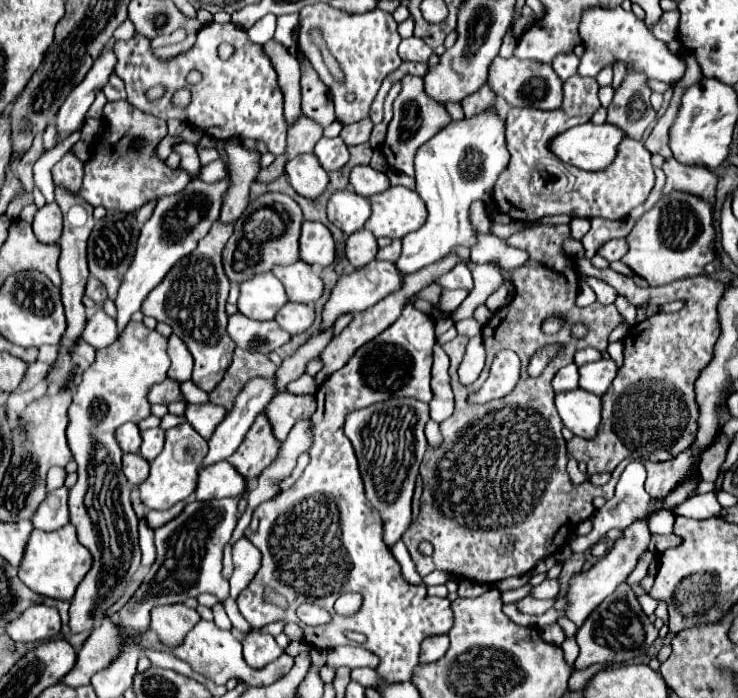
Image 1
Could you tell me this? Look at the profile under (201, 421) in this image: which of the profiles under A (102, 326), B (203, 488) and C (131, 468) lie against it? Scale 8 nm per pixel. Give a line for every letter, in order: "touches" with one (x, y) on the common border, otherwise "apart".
A: apart
B: apart
C: apart

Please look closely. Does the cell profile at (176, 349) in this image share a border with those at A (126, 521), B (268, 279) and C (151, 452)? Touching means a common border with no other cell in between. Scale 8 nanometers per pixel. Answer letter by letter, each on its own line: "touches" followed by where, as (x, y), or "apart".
A: touches (168, 356)
B: apart
C: apart

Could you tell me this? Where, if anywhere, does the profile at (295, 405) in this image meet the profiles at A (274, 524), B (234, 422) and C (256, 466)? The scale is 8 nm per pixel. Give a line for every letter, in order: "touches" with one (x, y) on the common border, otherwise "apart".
A: touches (316, 406)
B: touches (270, 401)
C: touches (271, 427)

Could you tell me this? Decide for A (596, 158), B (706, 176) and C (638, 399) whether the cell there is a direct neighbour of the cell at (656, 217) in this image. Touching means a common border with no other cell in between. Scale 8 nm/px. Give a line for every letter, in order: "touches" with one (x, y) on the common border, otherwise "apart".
A: apart
B: touches (692, 194)
C: touches (680, 279)

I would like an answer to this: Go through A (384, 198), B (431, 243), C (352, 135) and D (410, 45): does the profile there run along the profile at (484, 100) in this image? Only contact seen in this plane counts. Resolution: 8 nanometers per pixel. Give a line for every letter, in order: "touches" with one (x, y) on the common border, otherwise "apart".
A: apart
B: touches (479, 112)
C: apart
D: apart

